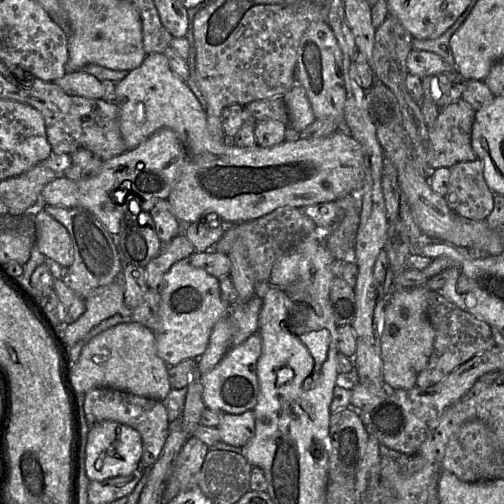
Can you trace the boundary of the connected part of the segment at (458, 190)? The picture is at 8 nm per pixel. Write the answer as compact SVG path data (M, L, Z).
M479 158L450 167L448 191L443 196L448 206L471 220L485 220L494 207L494 193L484 178Z

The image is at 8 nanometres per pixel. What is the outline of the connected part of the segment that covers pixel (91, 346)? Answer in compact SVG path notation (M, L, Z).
M132 321L120 323L93 337L83 347L77 362L72 363L71 381L79 395L97 387L109 387L163 401L172 390L168 367L157 354L153 331Z

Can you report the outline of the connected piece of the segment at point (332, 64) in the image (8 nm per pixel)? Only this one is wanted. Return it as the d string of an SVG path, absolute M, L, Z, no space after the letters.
M327 21L309 25L298 46L297 83L306 91L315 118L331 118L337 122L337 131L349 133L344 120L346 89L343 79L343 56Z

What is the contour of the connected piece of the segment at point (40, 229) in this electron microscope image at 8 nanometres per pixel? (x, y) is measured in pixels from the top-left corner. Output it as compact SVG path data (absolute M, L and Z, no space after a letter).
M41 209L35 215L36 246L39 251L64 268L73 263L74 250L66 227L53 216Z

